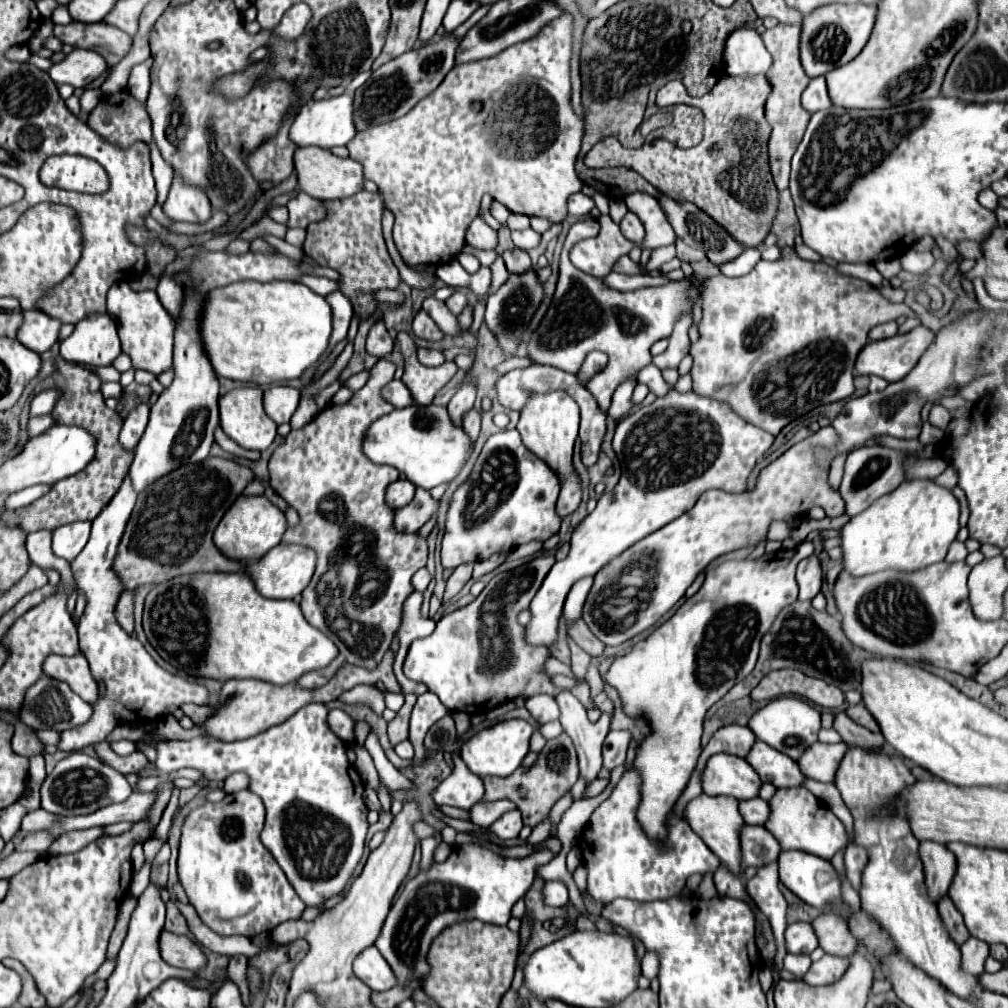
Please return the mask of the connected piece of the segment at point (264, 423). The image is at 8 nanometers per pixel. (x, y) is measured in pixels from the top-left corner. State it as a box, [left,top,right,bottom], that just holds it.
[220,387,278,451]

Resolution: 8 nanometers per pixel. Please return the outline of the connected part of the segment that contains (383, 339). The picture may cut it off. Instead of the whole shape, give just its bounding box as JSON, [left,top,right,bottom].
[366,321,394,357]

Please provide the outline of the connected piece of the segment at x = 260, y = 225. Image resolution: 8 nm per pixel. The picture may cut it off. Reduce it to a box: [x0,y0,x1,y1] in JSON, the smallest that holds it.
[238,215,286,241]

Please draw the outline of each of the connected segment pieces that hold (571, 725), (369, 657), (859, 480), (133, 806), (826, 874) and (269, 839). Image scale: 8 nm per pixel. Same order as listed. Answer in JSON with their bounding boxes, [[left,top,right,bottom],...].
[[556,691,610,785],[268,359,426,689],[840,445,910,517],[50,793,156,837],[778,851,840,909],[156,703,368,907]]

